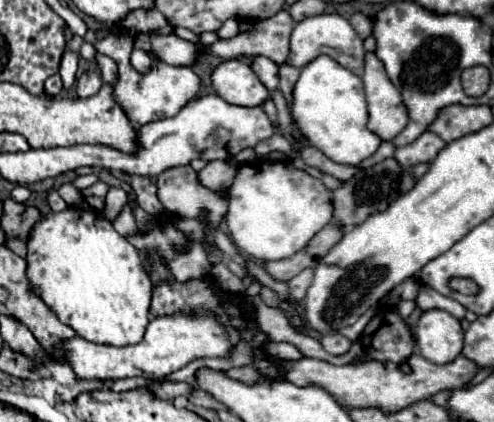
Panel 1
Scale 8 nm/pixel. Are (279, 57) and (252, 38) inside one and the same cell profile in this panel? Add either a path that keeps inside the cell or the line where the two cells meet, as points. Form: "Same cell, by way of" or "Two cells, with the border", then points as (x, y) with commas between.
Same cell, by way of (268, 45)

